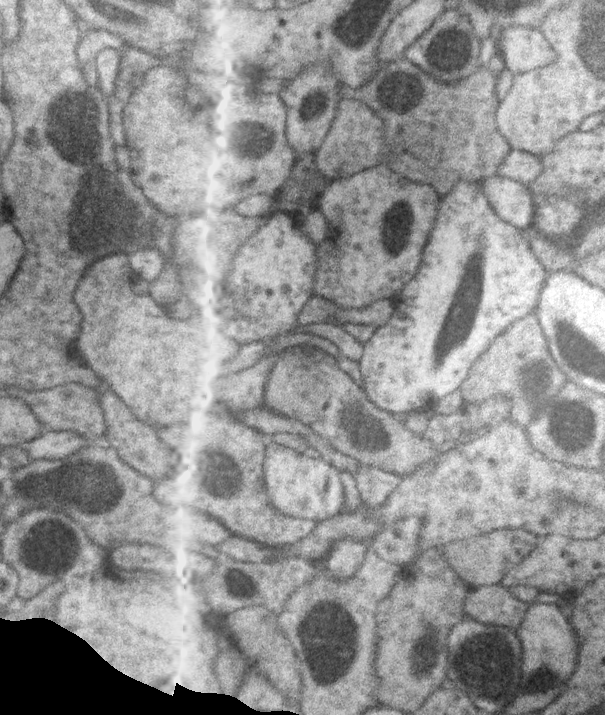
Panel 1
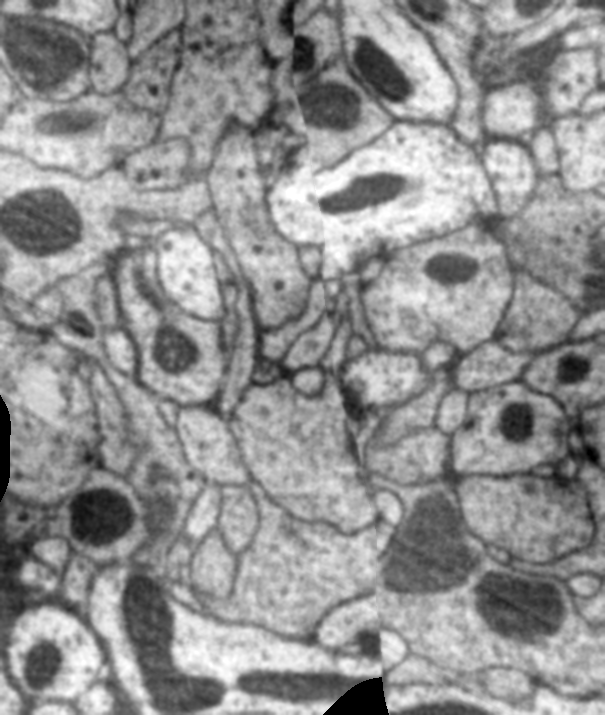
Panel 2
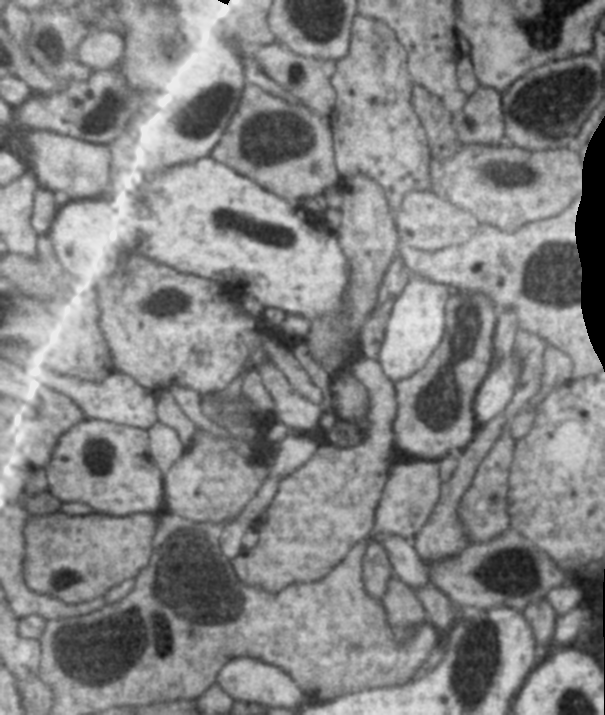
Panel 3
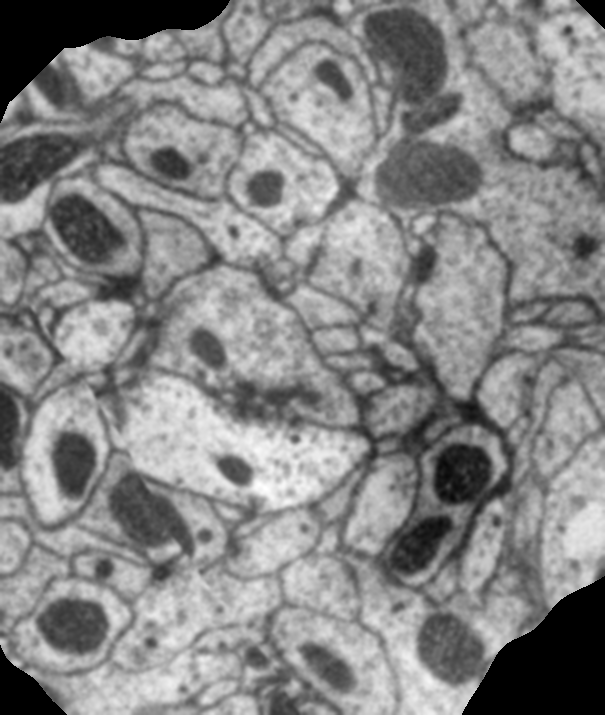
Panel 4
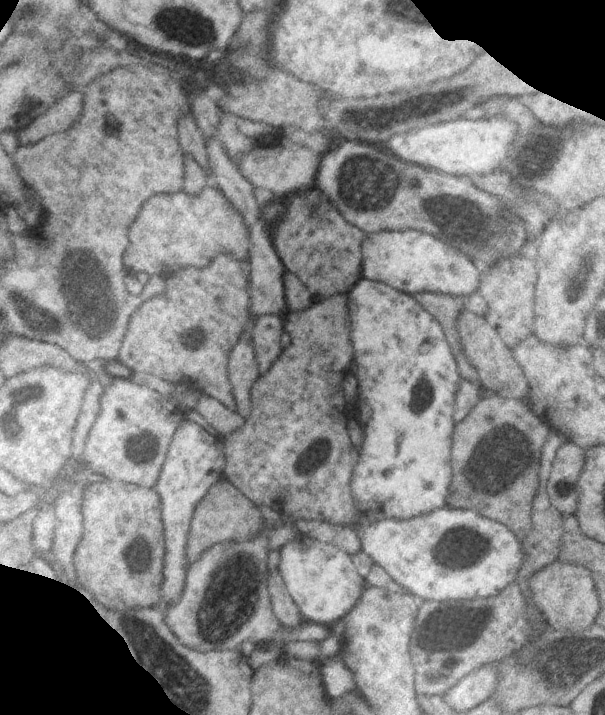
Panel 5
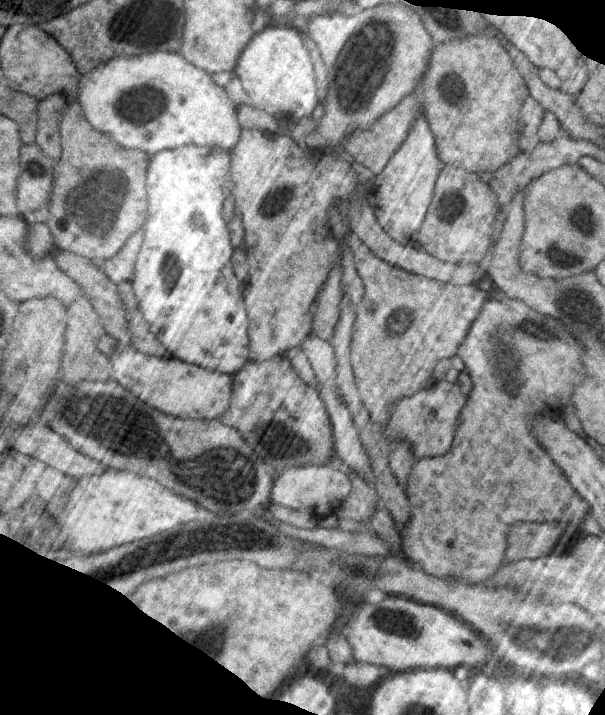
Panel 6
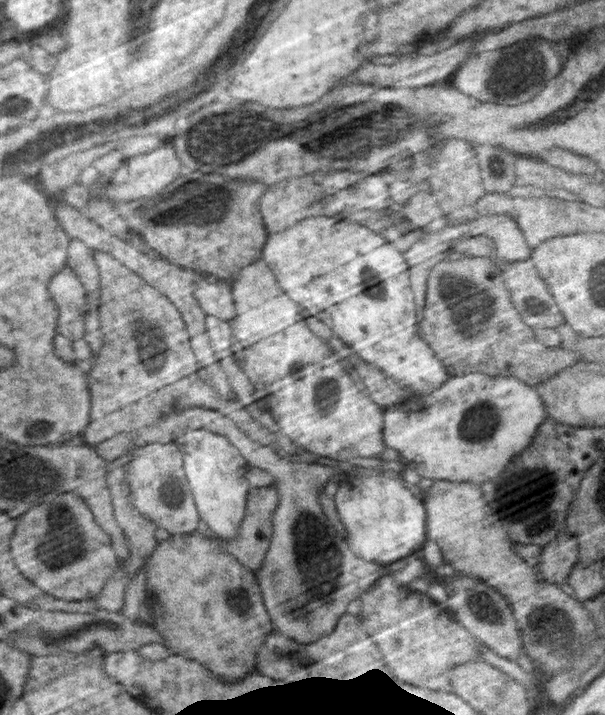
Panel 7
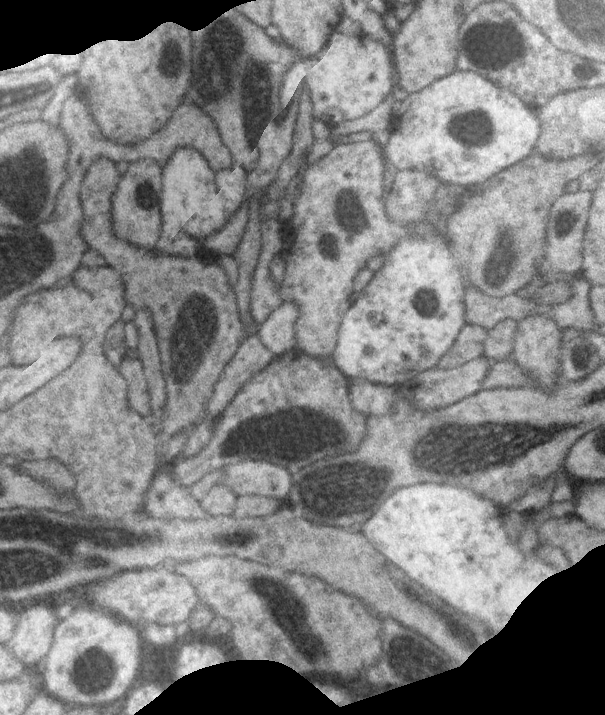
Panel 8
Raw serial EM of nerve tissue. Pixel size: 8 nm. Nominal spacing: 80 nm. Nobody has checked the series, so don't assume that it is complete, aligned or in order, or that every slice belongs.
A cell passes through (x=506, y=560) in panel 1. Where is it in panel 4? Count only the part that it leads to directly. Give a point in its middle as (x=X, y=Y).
(x=229, y=639)

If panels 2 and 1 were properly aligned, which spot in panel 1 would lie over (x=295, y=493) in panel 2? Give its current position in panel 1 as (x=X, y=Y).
(x=110, y=353)

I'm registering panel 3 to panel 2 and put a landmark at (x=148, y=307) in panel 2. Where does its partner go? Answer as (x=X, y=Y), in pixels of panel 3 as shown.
(x=461, y=365)

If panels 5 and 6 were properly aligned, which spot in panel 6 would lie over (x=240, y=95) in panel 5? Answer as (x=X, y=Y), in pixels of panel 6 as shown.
(x=355, y=561)

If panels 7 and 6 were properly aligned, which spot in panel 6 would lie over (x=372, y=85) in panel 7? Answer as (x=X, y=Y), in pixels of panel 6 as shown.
(x=64, y=444)

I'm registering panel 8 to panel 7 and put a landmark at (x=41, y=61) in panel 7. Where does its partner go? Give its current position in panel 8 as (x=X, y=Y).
(x=190, y=622)

